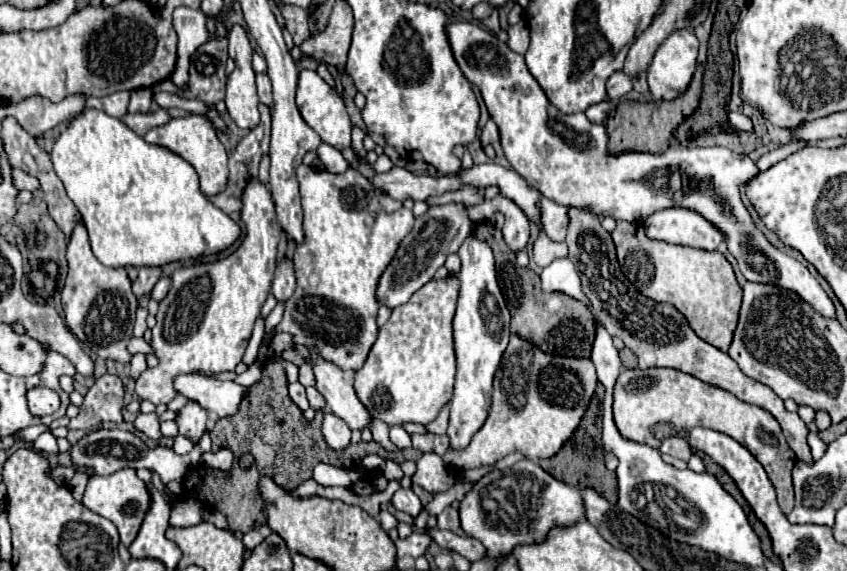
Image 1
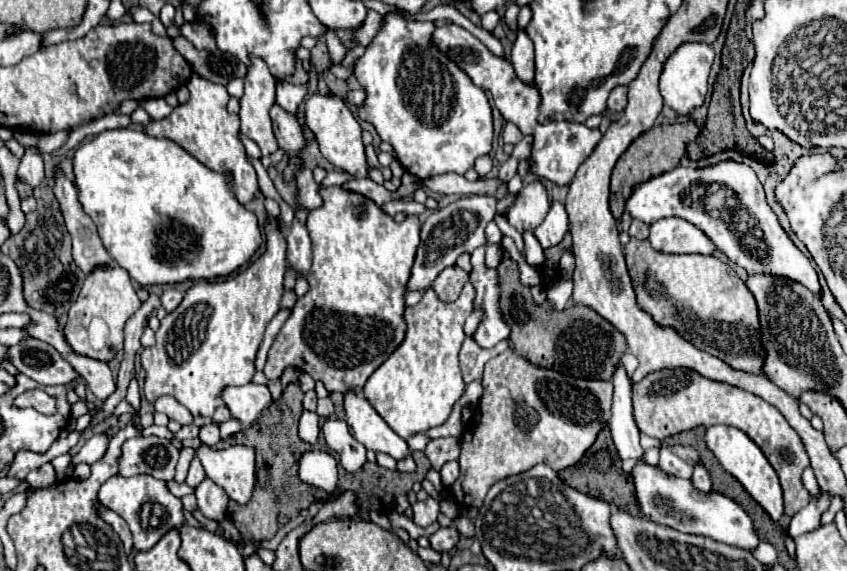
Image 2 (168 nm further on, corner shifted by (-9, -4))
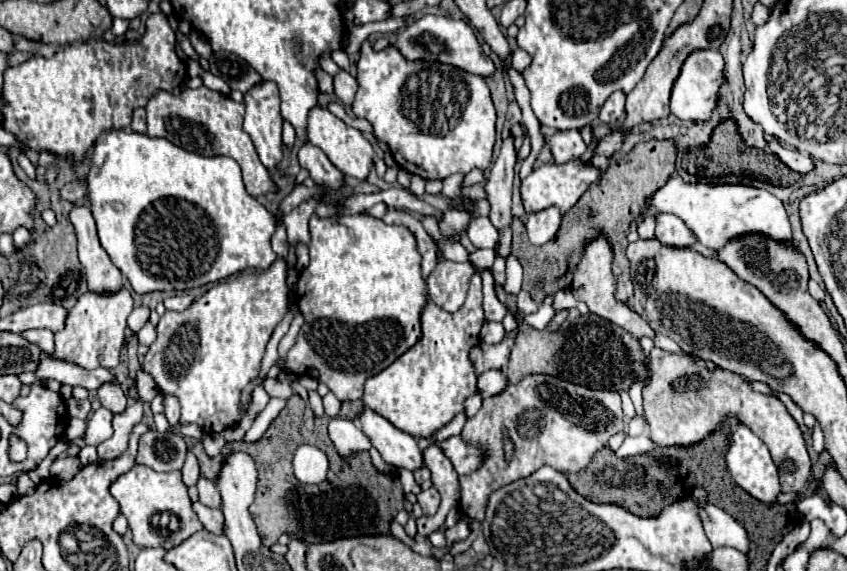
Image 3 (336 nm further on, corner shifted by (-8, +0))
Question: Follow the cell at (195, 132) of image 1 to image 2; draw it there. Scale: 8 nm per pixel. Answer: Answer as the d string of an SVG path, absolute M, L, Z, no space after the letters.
M192 75L190 81L186 83L190 97L186 103L174 107L174 111L160 119L160 121L150 121L146 127L146 133L152 137L166 137L172 139L174 143L180 143L182 149L186 149L192 157L196 157L200 163L214 171L230 171L234 179L234 195L240 203L248 203L254 199L258 191L258 181L256 181L256 171L252 163L246 159L244 145L238 137L240 133L240 117L234 113L226 111L230 95L226 93L224 85L214 85L212 81L206 81L198 75Z

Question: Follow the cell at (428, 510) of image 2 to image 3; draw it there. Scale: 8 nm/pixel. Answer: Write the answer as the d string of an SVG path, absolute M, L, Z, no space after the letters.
M429 487L429 489L425 489L425 491L421 491L421 493L417 495L417 501L421 503L425 515L435 515L441 497L439 497L439 493L437 493L435 487Z

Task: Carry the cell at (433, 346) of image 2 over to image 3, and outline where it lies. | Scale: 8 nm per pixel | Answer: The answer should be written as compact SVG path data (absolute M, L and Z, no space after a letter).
M475 271L467 299L459 311L447 313L433 301L425 303L421 311L421 339L387 369L365 381L365 407L413 437L431 437L431 433L463 411L463 401L469 395L477 393L477 377L469 361L469 349L479 343L481 325L481 275Z

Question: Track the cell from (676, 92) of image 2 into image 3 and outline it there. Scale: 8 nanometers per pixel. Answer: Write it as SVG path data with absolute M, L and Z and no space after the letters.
M713 49L693 51L685 59L681 73L675 79L675 85L671 91L671 113L683 121L707 121L715 107L719 85L723 83L721 71L723 71L723 57L719 51L713 51Z

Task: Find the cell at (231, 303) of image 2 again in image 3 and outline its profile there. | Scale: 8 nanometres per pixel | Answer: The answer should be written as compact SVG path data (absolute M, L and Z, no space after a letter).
M275 259L267 269L257 273L239 275L231 281L213 285L201 297L197 297L181 313L165 313L155 331L157 339L149 347L143 371L147 371L161 393L171 393L179 397L181 403L181 423L197 423L207 433L217 433L223 427L237 423L243 413L239 413L239 395L241 389L259 375L259 363L265 351L265 345L275 329L275 325L287 313L287 263L285 259Z

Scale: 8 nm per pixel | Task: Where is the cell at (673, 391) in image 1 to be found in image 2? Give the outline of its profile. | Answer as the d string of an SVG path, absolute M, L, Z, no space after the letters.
M660 369L646 375L638 385L632 387L632 401L638 429L658 441L710 423L726 423L746 431L750 439L764 451L766 459L780 477L784 491L784 513L792 517L810 503L810 493L800 481L802 471L810 465L808 453L798 433L790 429L790 423L782 417L782 413L764 399L740 387L706 379L692 369Z

